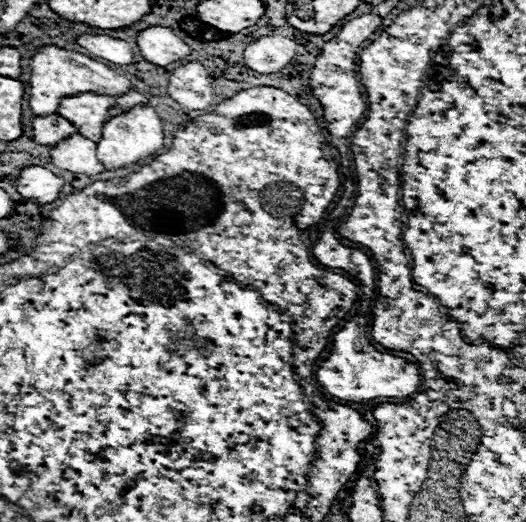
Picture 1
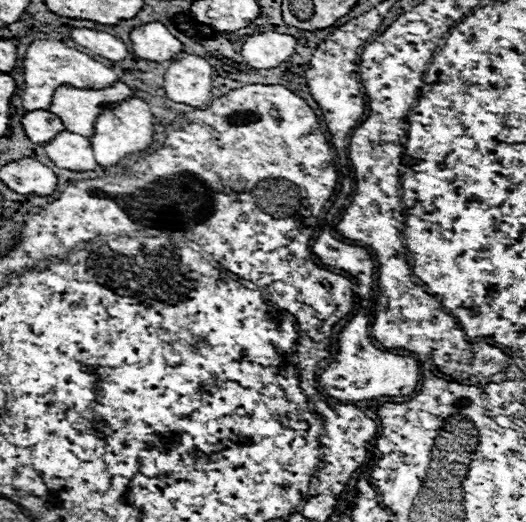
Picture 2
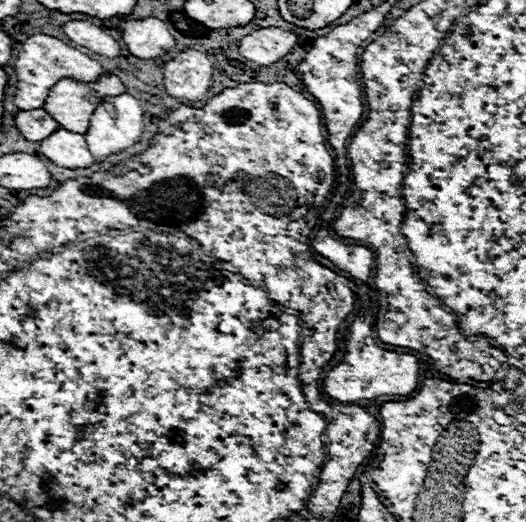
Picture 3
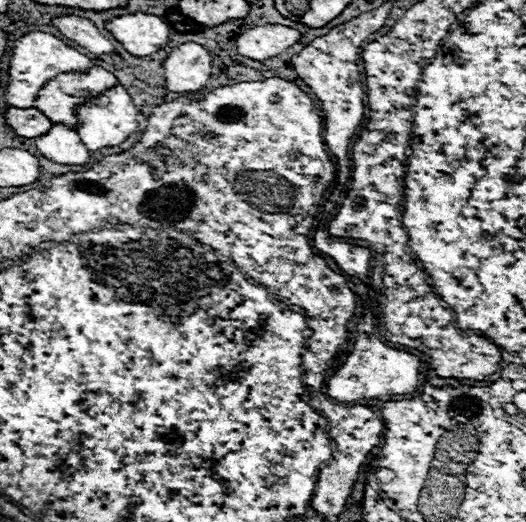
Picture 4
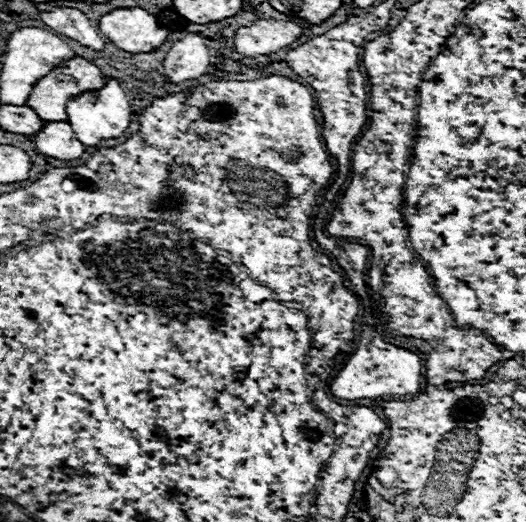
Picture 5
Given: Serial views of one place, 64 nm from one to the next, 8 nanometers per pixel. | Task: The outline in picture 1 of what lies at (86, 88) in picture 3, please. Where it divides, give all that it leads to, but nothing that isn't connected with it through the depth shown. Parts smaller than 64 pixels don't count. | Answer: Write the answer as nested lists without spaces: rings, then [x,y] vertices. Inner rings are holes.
[[[132,92],[122,98],[80,94],[76,98],[64,98],[64,102],[60,104],[60,116],[68,118],[72,124],[76,124],[84,138],[98,142],[98,140],[102,140],[102,126],[106,120],[114,118],[116,114],[124,114],[138,104],[150,106],[146,96],[140,92]]]

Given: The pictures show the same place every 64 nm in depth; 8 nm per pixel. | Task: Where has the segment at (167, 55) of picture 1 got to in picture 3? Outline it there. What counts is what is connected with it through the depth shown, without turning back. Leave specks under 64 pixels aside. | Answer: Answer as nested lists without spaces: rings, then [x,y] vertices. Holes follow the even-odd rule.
[[[158,18],[122,22],[120,30],[130,54],[142,60],[164,56],[176,46],[176,40],[168,34],[166,24]]]

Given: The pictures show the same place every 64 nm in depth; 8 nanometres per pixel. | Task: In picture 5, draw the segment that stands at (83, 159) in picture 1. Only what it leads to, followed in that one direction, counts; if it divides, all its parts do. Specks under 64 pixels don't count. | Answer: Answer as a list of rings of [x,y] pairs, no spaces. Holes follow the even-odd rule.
[[[46,122],[46,128],[36,134],[36,148],[56,160],[78,160],[86,152],[68,122]]]

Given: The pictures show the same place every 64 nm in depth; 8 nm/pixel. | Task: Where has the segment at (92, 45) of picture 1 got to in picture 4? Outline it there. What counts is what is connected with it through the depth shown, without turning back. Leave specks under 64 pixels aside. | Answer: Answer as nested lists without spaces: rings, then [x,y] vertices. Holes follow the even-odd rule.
[[[58,16],[52,20],[52,24],[56,28],[60,28],[60,32],[66,38],[84,46],[88,52],[94,52],[94,54],[112,54],[114,52],[114,44],[106,36],[102,36],[100,30],[86,18]]]

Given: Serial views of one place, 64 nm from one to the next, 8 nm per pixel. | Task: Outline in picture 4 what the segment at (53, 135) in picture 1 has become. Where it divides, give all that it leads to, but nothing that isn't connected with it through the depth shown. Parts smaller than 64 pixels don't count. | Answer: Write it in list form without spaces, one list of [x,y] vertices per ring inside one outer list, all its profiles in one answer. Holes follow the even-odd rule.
[[[8,108],[6,110],[6,122],[14,128],[16,134],[24,138],[38,138],[46,134],[52,128],[52,122],[36,108],[32,110],[20,110],[20,108]]]

